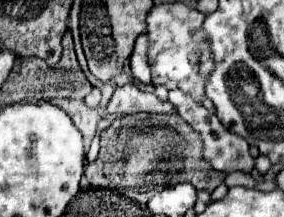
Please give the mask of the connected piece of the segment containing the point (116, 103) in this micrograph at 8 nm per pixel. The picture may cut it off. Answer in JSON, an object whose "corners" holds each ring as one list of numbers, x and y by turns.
{"corners":[[123,85,117,87,111,101,105,107,107,113,115,113,115,115,129,115,129,113,139,113,139,111,147,111,147,113,175,113,175,107,167,101,159,101,155,97,155,93,145,93,139,91,135,85]]}

